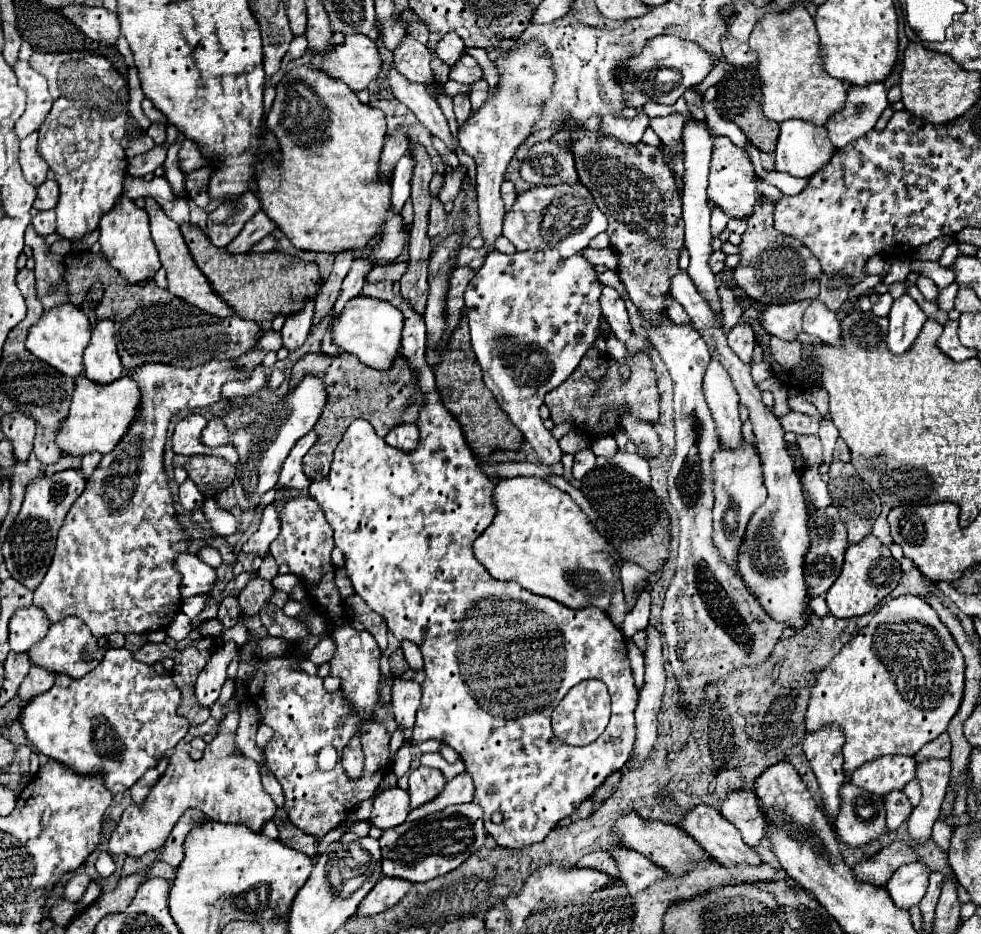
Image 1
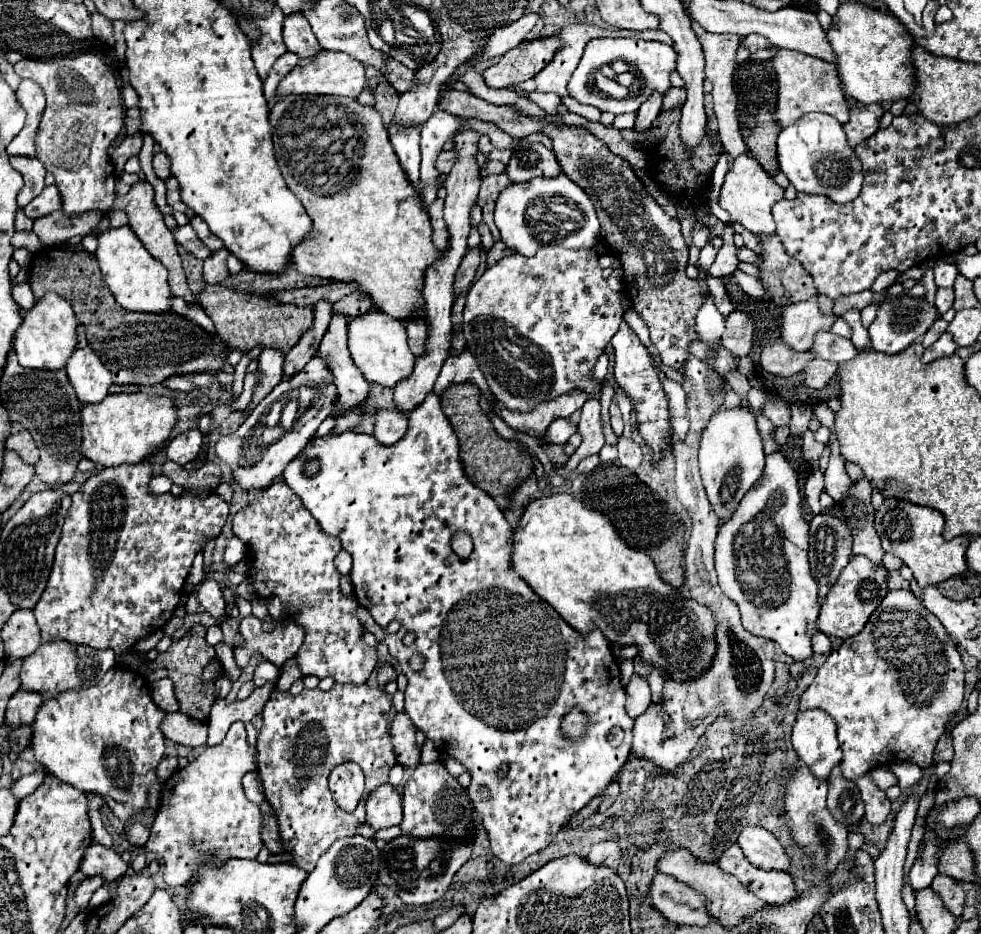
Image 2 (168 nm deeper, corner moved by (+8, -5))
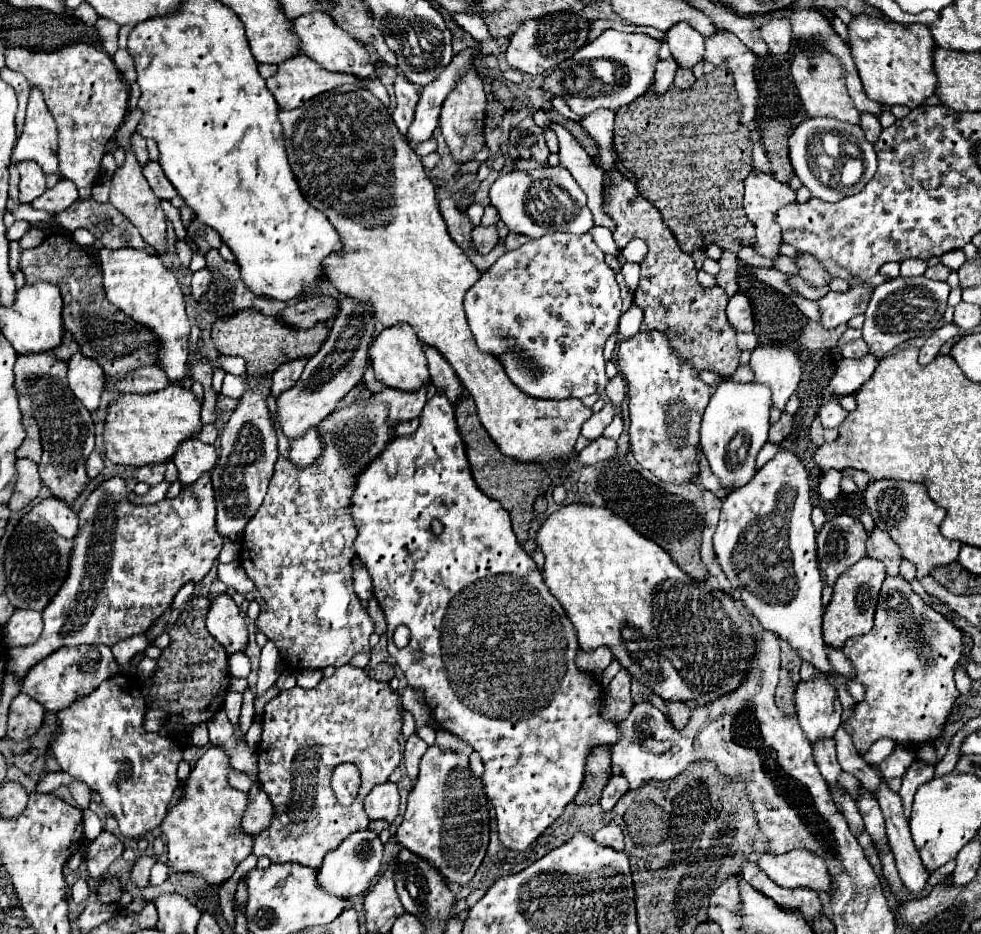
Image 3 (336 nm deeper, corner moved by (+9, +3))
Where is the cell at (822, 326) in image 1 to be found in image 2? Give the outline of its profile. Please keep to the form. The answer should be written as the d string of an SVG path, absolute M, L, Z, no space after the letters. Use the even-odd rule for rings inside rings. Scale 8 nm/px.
M818 332L814 334L814 346L810 348L810 352L816 358L822 360L832 360L832 362L848 362L856 356L856 348L848 338L836 336L832 332Z

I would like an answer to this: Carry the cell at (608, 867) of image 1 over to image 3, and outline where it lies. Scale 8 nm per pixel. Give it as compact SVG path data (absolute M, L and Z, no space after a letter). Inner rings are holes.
M607 824L601 830L597 830L597 834L593 836L595 842L609 846L613 850L623 850L623 832L617 824Z

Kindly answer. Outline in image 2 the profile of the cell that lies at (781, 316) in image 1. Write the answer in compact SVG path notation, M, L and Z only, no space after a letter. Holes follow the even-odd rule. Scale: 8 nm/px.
M816 298L792 304L780 314L780 338L792 350L806 352L812 346L814 332L830 330L834 318L820 314Z

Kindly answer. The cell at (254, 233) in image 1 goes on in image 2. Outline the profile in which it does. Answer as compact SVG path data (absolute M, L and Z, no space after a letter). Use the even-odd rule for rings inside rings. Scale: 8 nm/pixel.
M222 248L222 250L216 250L210 258L204 260L204 282L220 284L230 276L230 272L226 268L228 256L230 256L230 252L226 248Z

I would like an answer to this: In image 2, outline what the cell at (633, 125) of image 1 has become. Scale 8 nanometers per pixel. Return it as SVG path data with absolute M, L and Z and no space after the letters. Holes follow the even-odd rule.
M654 92L654 94L640 106L638 118L636 118L636 124L634 124L634 130L636 130L636 132L646 132L646 130L652 126L654 118L658 116L660 106L662 106L662 94Z

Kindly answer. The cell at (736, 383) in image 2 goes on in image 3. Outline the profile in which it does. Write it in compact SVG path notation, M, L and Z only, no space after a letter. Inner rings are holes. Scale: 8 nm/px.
M739 332L737 334L737 344L741 350L755 350L757 346L757 338L753 332Z

